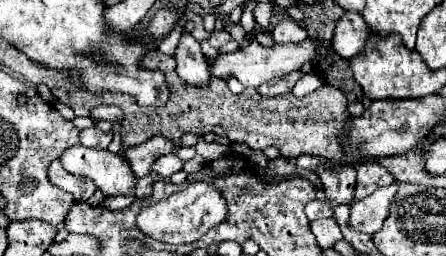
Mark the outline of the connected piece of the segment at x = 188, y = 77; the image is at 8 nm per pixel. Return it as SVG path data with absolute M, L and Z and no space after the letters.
M182 30L178 48L174 52L174 60L176 60L176 74L186 84L200 86L200 88L208 87L210 72L206 66L206 58L200 50L200 42L186 30Z

